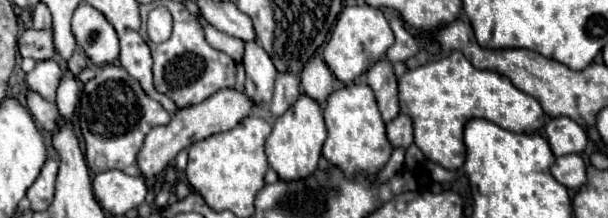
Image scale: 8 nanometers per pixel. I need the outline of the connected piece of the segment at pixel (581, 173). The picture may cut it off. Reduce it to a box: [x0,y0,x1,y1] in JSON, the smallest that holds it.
[550,155,586,189]

